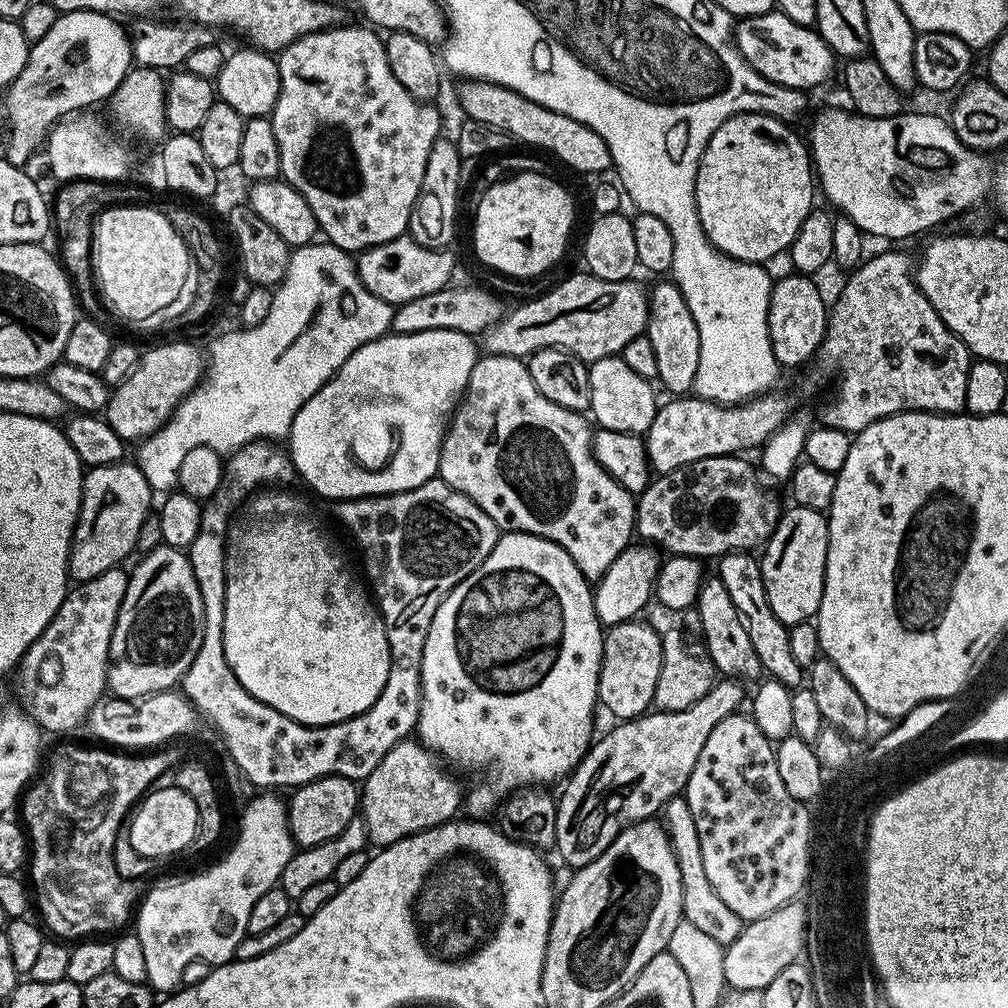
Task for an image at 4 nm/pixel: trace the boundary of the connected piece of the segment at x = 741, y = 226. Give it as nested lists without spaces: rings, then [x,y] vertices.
[[[743,112],[730,117],[710,138],[696,171],[696,205],[706,238],[722,254],[747,264],[767,265],[776,255],[787,253],[806,214],[814,211],[814,165],[810,148],[777,116]]]

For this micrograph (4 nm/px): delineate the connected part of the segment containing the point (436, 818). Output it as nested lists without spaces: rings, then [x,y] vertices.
[[[419,739],[398,742],[386,758],[362,782],[359,815],[362,817],[369,841],[377,849],[389,848],[402,838],[430,830],[453,819],[462,808],[462,788],[448,772],[443,772],[441,761],[429,752]]]

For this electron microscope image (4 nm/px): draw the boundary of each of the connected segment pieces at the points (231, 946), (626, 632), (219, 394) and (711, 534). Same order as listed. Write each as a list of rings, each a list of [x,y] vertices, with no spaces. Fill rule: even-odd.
[[[257,794],[242,809],[239,813],[240,833],[236,836],[236,845],[217,864],[212,864],[205,872],[196,872],[177,884],[160,884],[157,888],[149,890],[145,900],[143,897],[139,901],[138,911],[134,916],[134,935],[138,942],[142,942],[142,954],[146,958],[147,983],[157,993],[171,993],[180,984],[182,970],[186,970],[190,962],[205,960],[213,966],[229,963],[235,957],[238,942],[242,942],[242,938],[248,935],[250,910],[254,910],[254,902],[258,902],[258,898],[262,898],[266,890],[279,885],[282,870],[286,870],[286,862],[290,862],[298,845],[293,840],[288,825],[287,803],[283,799],[280,801],[276,796],[279,795]]]
[[[643,619],[627,620],[621,624],[611,625],[605,631],[604,645],[602,646],[602,660],[600,662],[600,677],[598,678],[598,700],[612,716],[617,716],[617,721],[634,720],[643,716],[653,707],[655,686],[658,683],[658,674],[662,670],[662,640],[661,633],[655,632],[648,624],[643,624]]]
[[[313,242],[311,244],[303,244],[301,248],[295,249],[289,255],[288,269],[284,275],[284,281],[277,284],[272,293],[272,305],[270,306],[270,314],[266,314],[263,322],[258,322],[258,326],[246,328],[237,327],[235,332],[228,333],[222,338],[211,341],[210,347],[206,352],[206,371],[203,380],[196,385],[196,389],[187,396],[176,408],[176,412],[164,425],[156,431],[153,436],[148,437],[139,445],[140,457],[138,463],[142,474],[146,474],[146,482],[150,482],[153,493],[167,494],[177,487],[176,479],[178,478],[178,466],[182,466],[182,458],[186,458],[186,454],[190,450],[195,450],[197,446],[210,446],[210,450],[221,454],[231,454],[239,450],[242,446],[246,446],[255,440],[267,440],[269,442],[280,442],[291,433],[292,423],[298,414],[298,410],[302,410],[302,406],[308,401],[316,391],[327,384],[333,376],[336,375],[342,365],[346,362],[346,358],[350,358],[350,354],[354,354],[354,350],[358,350],[363,344],[370,343],[371,340],[377,340],[379,336],[389,335],[392,326],[393,305],[386,303],[382,298],[378,298],[374,294],[370,294],[370,290],[366,290],[366,286],[360,280],[360,275],[356,273],[356,265],[353,257],[349,253],[344,252],[341,248],[336,247],[331,242]]]
[[[740,454],[734,456],[715,456],[714,458],[702,458],[698,462],[690,462],[686,466],[682,466],[678,470],[670,470],[669,472],[657,475],[655,479],[649,483],[647,490],[639,493],[638,499],[636,500],[635,535],[637,537],[641,536],[641,538],[644,539],[641,541],[647,542],[649,545],[655,546],[657,549],[663,550],[665,553],[674,556],[695,556],[697,558],[705,558],[704,556],[713,556],[713,558],[719,558],[726,555],[728,552],[748,552],[749,550],[759,549],[761,546],[767,544],[768,539],[770,539],[772,536],[772,531],[776,529],[776,524],[780,520],[782,515],[782,507],[780,508],[779,502],[776,501],[775,494],[772,492],[767,492],[767,490],[760,485],[761,477],[758,475],[753,461],[751,464],[750,461],[744,459],[748,458],[745,458]]]

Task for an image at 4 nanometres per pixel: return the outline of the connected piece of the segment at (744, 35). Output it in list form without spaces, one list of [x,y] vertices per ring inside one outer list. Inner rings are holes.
[[[778,10],[737,19],[734,24],[734,43],[755,72],[783,88],[816,88],[831,78],[838,63],[836,53],[820,37],[819,32],[790,22],[790,18]]]

